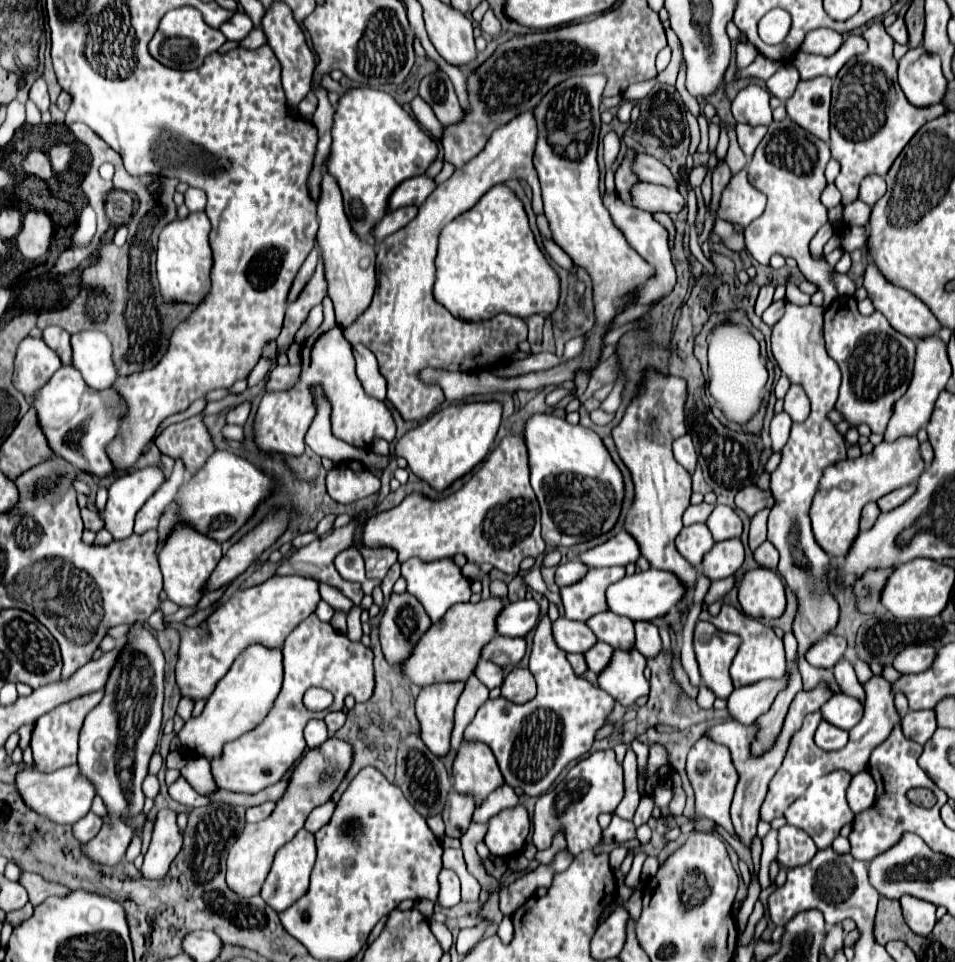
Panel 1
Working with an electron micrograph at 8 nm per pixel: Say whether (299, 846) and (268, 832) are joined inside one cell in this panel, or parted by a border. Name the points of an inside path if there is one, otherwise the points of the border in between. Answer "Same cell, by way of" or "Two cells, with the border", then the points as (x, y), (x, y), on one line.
Two cells, with the border (260, 895), (261, 888), (271, 871), (279, 848), (285, 846), (287, 842), (290, 842), (304, 829)

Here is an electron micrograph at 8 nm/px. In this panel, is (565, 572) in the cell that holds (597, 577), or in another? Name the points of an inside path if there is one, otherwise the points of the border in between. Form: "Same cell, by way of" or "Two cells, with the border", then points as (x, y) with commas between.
Two cells, with the border (560, 589), (572, 586), (576, 584), (576, 581), (582, 580), (589, 568)

